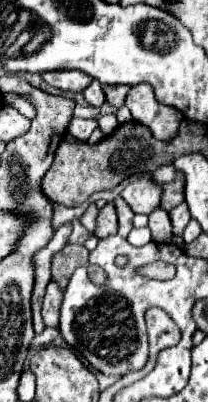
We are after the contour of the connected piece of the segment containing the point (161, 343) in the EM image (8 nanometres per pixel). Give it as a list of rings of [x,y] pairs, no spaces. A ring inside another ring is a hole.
[[[157,307],[147,309],[145,321],[147,321],[147,331],[149,331],[149,353],[151,353],[151,357],[145,365],[145,369],[141,369],[139,373],[151,371],[153,359],[157,357],[157,351],[163,351],[163,349],[179,343],[179,327],[163,309],[157,309]]]

